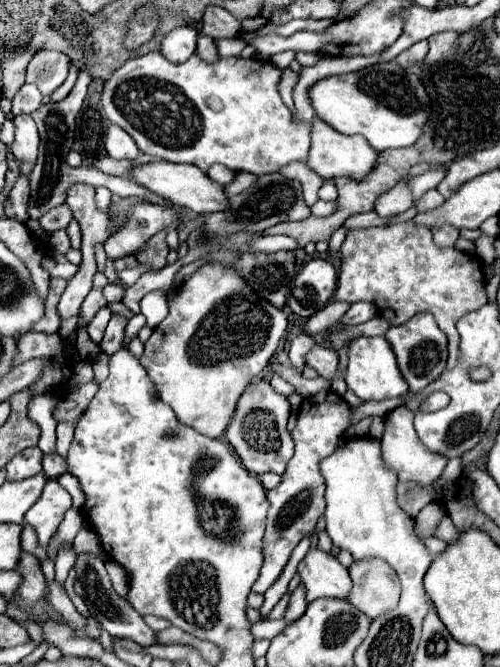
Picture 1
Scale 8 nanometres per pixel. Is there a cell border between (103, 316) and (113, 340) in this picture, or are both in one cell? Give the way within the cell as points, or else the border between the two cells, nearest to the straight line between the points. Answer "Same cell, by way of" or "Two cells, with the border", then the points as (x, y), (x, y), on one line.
Two cells, with the border (100, 345), (105, 330), (107, 329), (108, 323), (111, 321), (112, 314)

